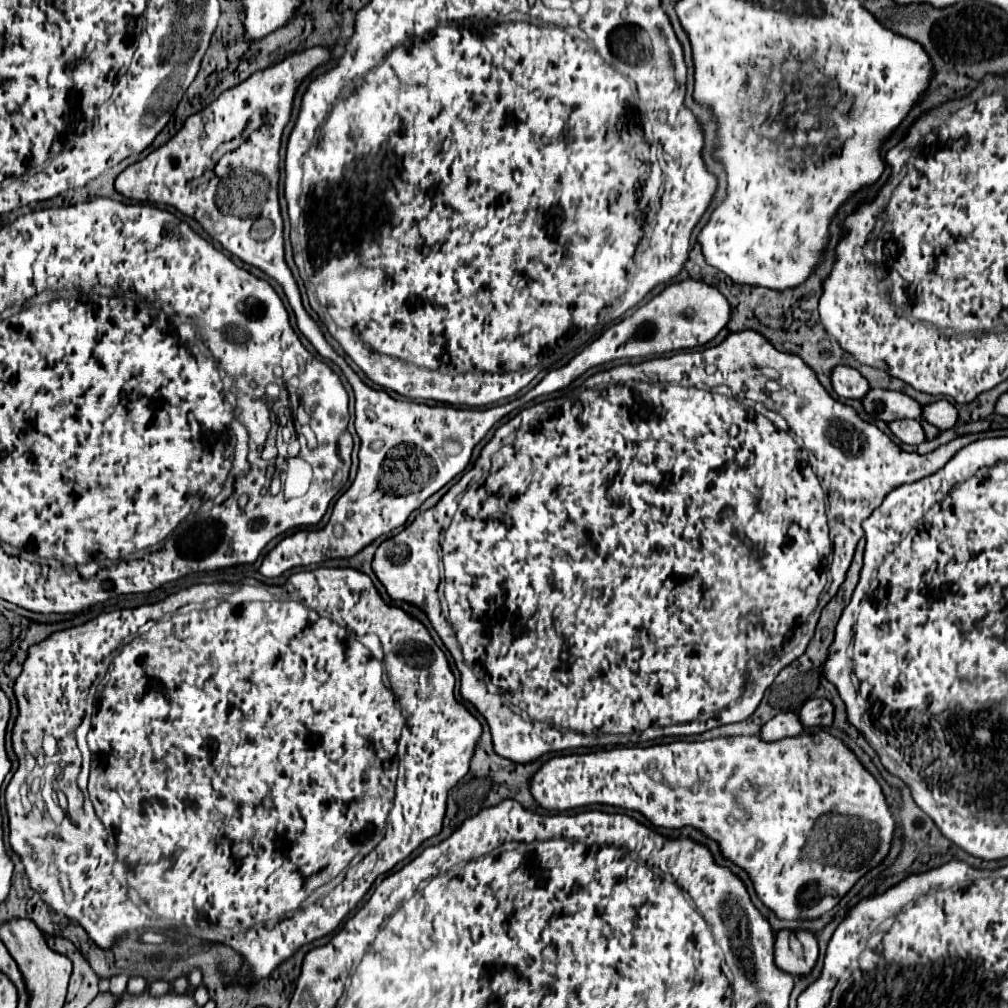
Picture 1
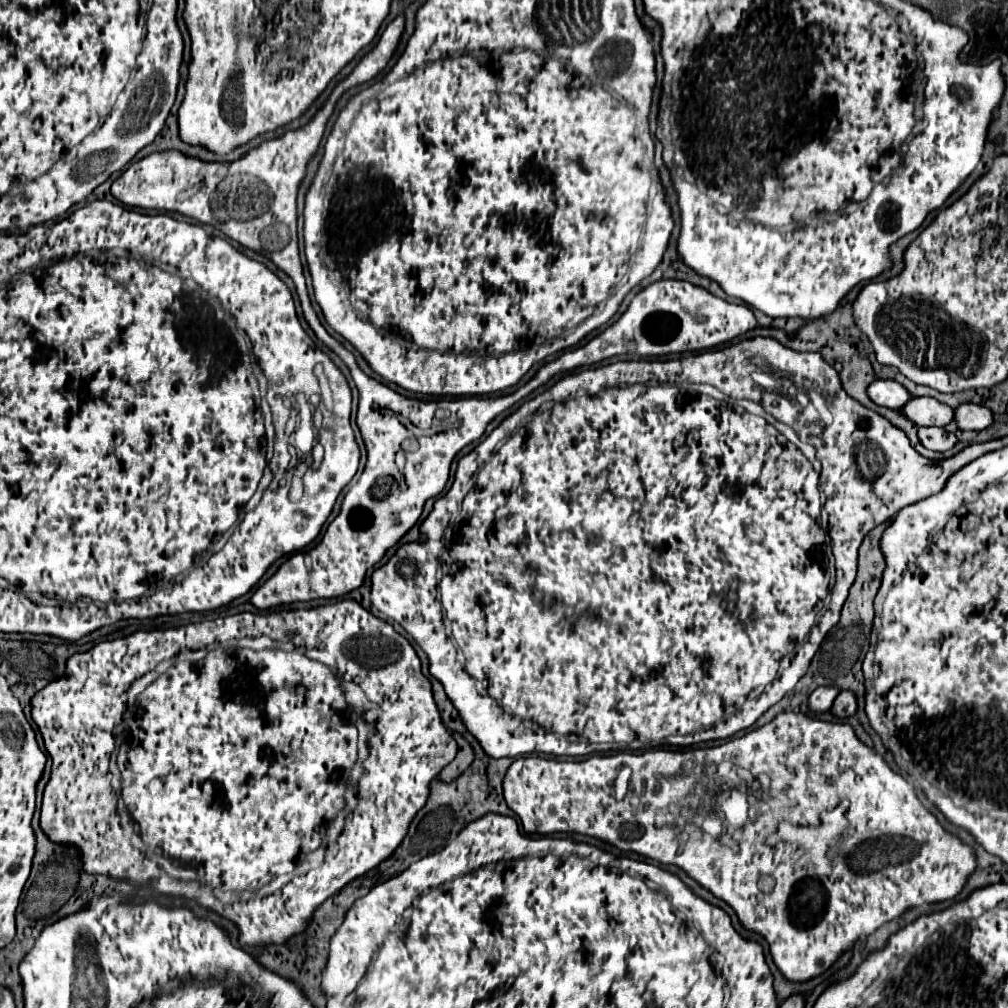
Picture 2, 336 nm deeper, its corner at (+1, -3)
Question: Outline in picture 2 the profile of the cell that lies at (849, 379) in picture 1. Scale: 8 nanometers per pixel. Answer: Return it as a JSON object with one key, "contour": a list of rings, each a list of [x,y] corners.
{"contour":[[[875,380],[869,388],[867,388],[869,398],[885,408],[893,408],[899,410],[901,406],[905,406],[913,396],[909,394],[909,390],[895,382],[895,380]]]}

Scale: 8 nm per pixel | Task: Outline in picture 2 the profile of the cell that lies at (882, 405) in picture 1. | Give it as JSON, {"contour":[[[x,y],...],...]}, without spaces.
{"contour":[[[913,398],[901,412],[917,426],[947,426],[955,414],[951,406],[945,406],[935,398]]]}

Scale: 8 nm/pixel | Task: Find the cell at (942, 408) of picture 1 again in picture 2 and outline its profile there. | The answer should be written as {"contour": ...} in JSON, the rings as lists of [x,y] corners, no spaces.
{"contour":[[[961,404],[955,410],[955,422],[961,430],[985,430],[993,424],[993,412],[979,404]]]}

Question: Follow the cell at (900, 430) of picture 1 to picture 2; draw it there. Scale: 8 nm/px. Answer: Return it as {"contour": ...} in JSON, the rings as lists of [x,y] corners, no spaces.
{"contour":[[[919,428],[919,440],[925,448],[935,452],[947,452],[957,444],[957,436],[949,434],[945,428]]]}

